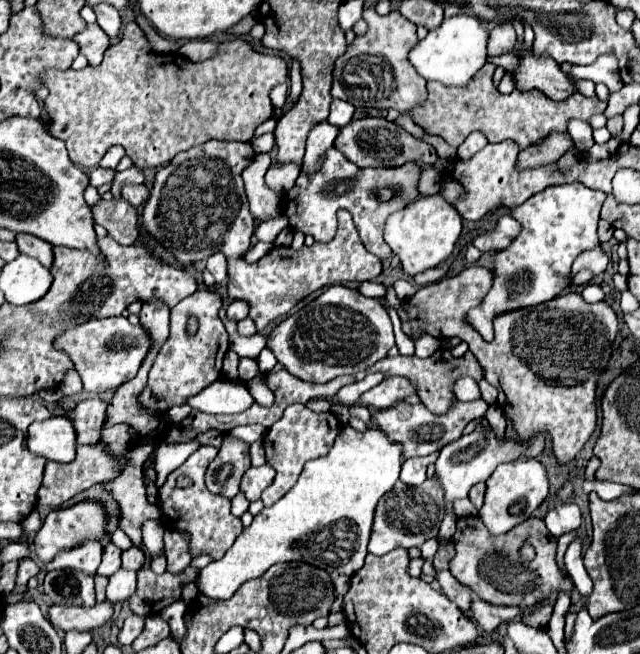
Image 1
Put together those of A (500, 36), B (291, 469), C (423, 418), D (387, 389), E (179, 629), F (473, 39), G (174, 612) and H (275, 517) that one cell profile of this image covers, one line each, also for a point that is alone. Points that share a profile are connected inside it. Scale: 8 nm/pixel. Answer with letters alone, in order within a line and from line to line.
A
B
C
D
E G
F
H

